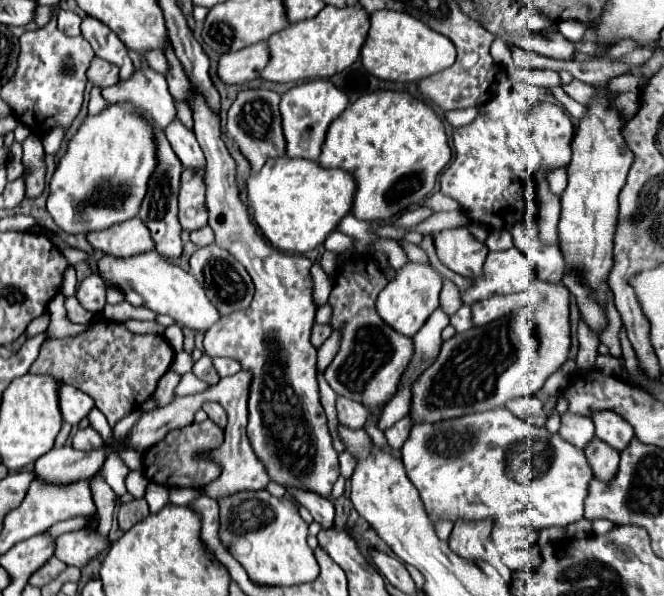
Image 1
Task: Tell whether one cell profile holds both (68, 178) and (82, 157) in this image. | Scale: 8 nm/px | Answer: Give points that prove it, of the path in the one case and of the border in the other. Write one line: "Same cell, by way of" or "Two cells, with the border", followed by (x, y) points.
Same cell, by way of (73, 166)

